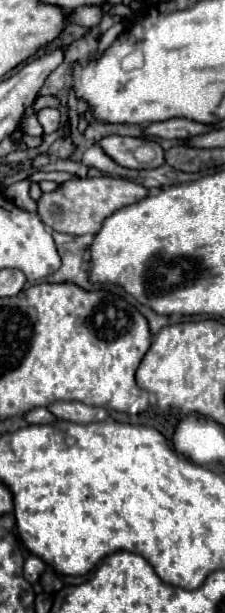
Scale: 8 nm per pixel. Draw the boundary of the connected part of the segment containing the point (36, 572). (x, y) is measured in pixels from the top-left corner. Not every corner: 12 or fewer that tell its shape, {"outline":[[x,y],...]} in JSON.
{"outline":[[29,556],[25,560],[25,580],[31,584],[47,570],[41,558]]}

